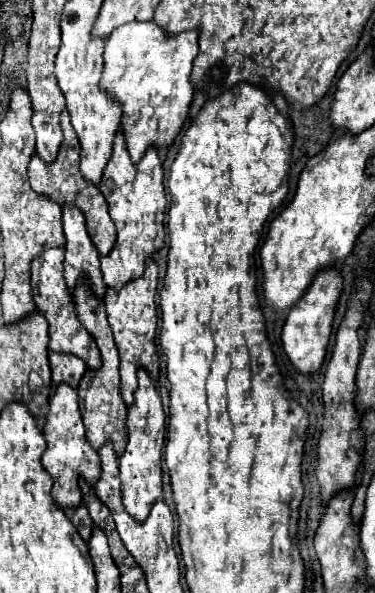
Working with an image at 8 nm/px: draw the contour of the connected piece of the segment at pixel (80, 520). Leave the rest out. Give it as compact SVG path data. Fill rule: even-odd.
M81 502L77 508L65 508L65 514L67 514L67 518L75 524L75 528L77 528L79 534L81 534L81 538L87 542L89 536L91 536L91 528L93 528L93 520L91 520L91 516L89 516L87 506Z

